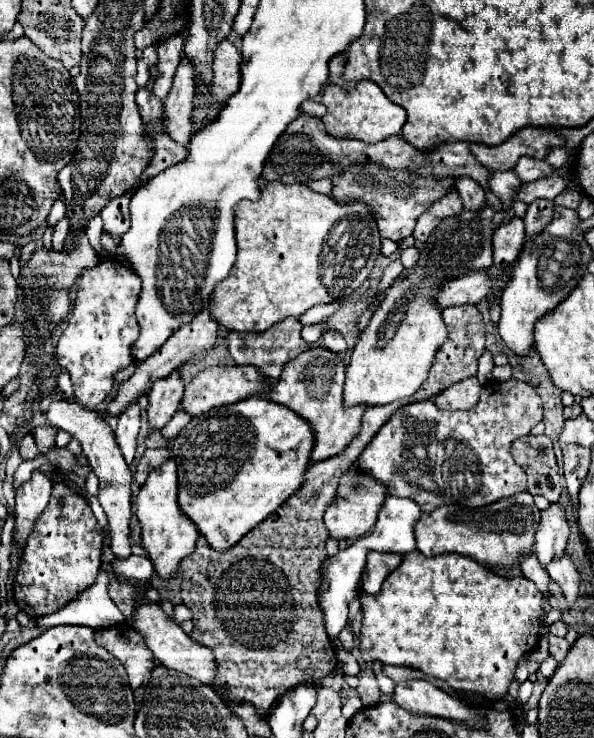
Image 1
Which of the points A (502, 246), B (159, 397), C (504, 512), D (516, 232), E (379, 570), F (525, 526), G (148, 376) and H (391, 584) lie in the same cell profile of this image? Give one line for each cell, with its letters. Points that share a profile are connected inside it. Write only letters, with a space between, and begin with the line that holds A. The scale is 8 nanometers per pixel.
A D
B
C F
E
G
H

